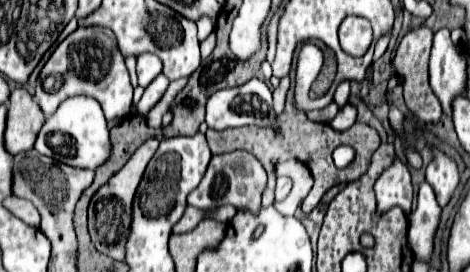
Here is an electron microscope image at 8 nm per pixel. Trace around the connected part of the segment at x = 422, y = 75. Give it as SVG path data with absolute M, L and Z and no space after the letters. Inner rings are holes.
M416 28L416 30L410 30L400 46L398 46L398 52L396 52L396 58L392 62L394 70L398 74L402 74L406 78L406 82L402 84L404 88L404 102L408 106L408 110L412 110L414 116L418 116L422 122L438 122L440 116L442 116L442 106L440 106L440 100L436 98L436 94L432 92L430 88L430 82L428 82L428 58L430 58L430 46L432 46L432 30L428 28Z

